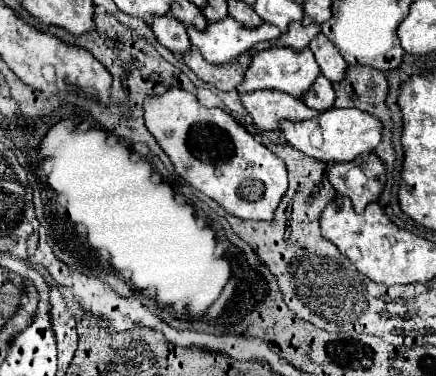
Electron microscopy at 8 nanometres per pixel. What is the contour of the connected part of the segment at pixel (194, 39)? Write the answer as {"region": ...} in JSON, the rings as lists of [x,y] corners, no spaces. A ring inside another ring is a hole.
{"region":[[[226,17],[222,21],[210,23],[206,31],[198,31],[188,27],[190,43],[202,53],[202,57],[212,65],[230,63],[230,59],[236,59],[238,55],[252,49],[256,43],[272,41],[280,37],[278,27],[264,23],[256,29],[246,29],[232,17]]]}

